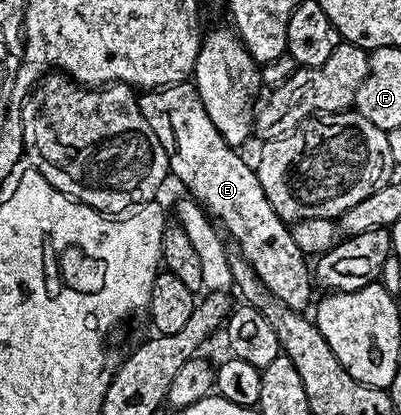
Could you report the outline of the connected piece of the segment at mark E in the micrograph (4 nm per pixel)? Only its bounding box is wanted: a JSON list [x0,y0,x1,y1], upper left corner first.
[138,83,316,310]

